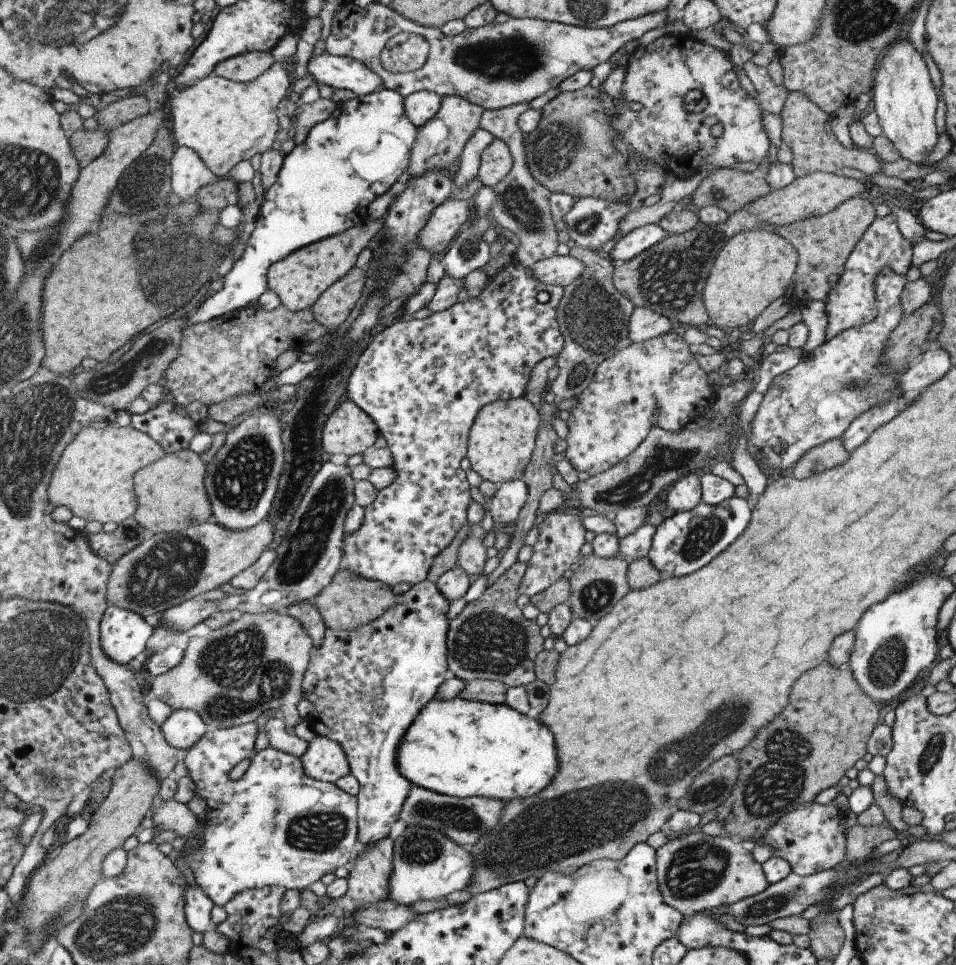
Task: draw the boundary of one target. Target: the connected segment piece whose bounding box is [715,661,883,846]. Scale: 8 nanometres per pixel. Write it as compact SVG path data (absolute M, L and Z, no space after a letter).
M823 661L817 666L807 670L797 682L795 686L791 688L791 698L789 698L789 704L783 707L783 710L767 725L764 726L756 735L751 739L742 749L739 750L739 776L737 782L732 788L731 794L724 800L723 803L717 808L717 815L715 820L719 820L725 824L722 834L729 836L735 836L739 838L741 842L745 842L746 845L751 845L753 842L758 841L759 837L762 837L762 832L772 822L775 822L776 818L779 818L783 813L790 811L794 806L801 803L808 803L814 801L815 795L824 788L830 786L835 787L837 781L844 772L855 764L856 760L859 760L866 752L866 742L870 737L871 731L876 727L875 722L879 720L879 710L883 710L883 705L877 704L867 693L863 692L863 689L858 685L858 682L854 679L854 674L849 668L848 664L845 666L835 666L829 661Z

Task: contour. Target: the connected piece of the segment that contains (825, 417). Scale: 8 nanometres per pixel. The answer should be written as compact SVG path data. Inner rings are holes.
M881 269L874 280L874 293L878 313L867 324L845 329L831 340L823 342L813 349L813 358L801 359L795 366L775 376L767 387L753 420L749 422L747 432L748 453L756 462L760 471L769 478L777 475L787 467L791 467L799 460L804 452L813 446L825 442L833 437L841 437L850 422L873 405L886 401L893 395L901 395L895 391L894 378L897 376L888 370L889 365L880 364L883 347L888 341L889 333L897 326L901 319L899 297L905 276L895 274L891 269Z

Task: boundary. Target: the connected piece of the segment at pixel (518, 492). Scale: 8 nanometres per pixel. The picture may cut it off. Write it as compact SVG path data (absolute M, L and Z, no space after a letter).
M519 477L504 482L490 504L490 513L497 524L517 522L530 495L525 479Z

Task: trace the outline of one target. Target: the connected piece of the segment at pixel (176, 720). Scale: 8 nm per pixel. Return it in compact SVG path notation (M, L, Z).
M189 709L173 710L161 728L166 741L178 749L190 749L210 731L201 715Z

